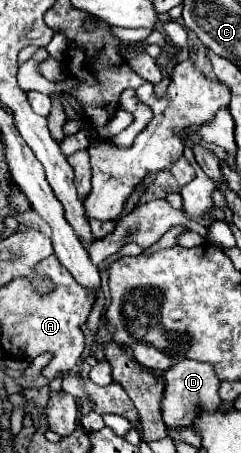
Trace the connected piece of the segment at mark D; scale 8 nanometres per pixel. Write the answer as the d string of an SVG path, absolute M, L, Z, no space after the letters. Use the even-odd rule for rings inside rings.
M182 359L180 363L172 365L164 373L164 397L162 397L162 417L168 427L190 427L192 419L196 415L196 409L210 409L216 411L222 403L218 391L222 385L222 379L216 375L212 363L196 361L196 359Z

